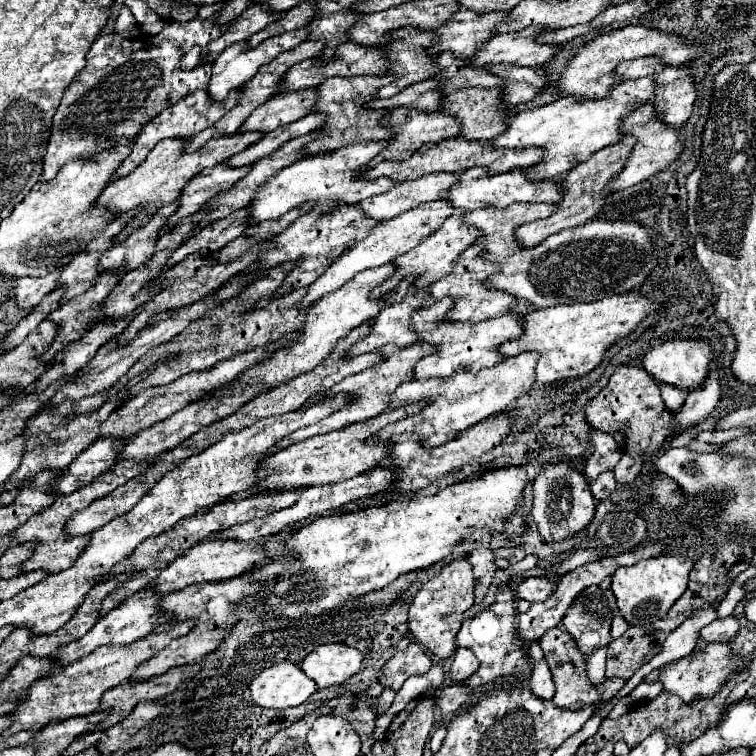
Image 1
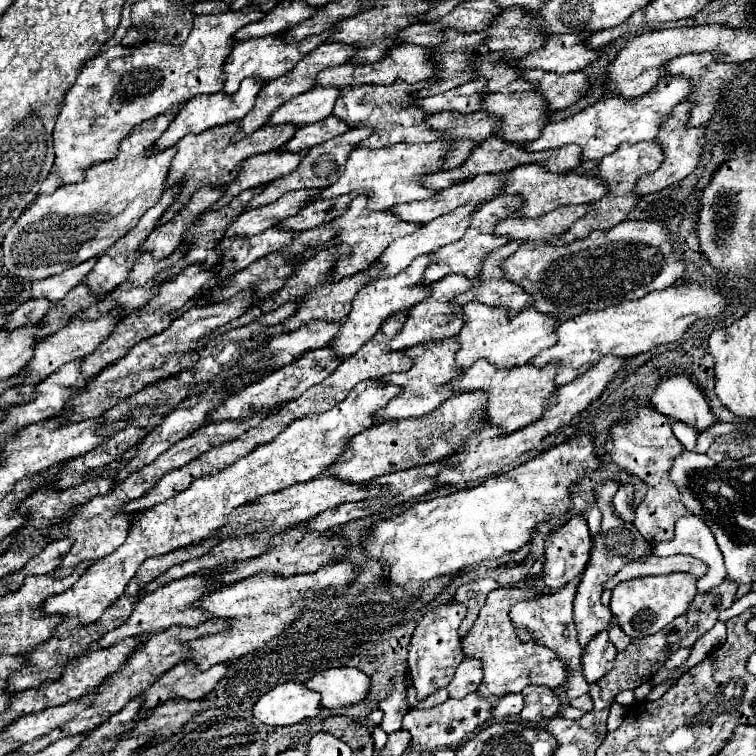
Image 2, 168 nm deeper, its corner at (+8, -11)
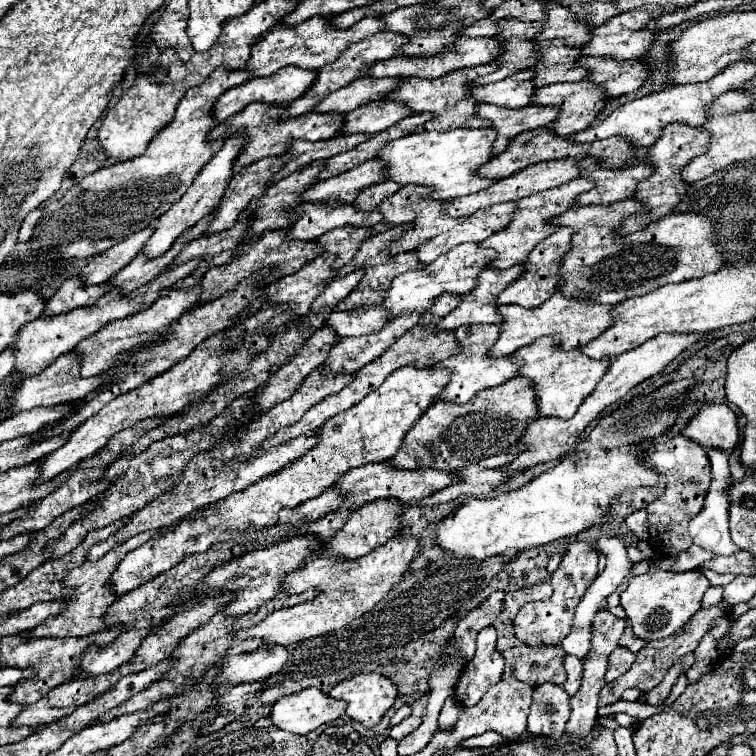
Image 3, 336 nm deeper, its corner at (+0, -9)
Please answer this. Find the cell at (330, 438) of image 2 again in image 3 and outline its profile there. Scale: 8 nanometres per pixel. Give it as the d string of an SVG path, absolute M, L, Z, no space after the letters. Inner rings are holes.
M407 366L391 372L379 386L379 390L365 396L359 404L355 404L347 412L341 412L335 418L331 418L317 432L319 444L301 458L293 460L287 468L251 484L249 488L237 494L231 494L229 498L209 508L197 510L191 518L175 524L175 528L163 534L163 538L149 540L141 548L129 552L115 570L115 574L111 576L113 590L117 594L127 594L137 586L141 586L143 582L155 578L155 574L171 570L171 566L183 560L183 554L199 554L219 542L225 542L225 530L229 528L245 532L251 526L251 530L259 532L263 528L275 526L279 522L277 516L279 510L297 508L299 504L317 498L327 488L335 486L339 474L345 474L347 470L357 466L389 460L391 456L397 454L407 430L411 430L417 418L421 418L421 414L439 398L449 378L451 374L447 374L447 370L435 370L431 366L427 368Z

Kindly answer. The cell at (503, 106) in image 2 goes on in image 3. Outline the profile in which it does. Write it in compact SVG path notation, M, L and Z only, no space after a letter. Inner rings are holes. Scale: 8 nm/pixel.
M561 82L537 88L533 104L559 106L561 114L551 124L551 130L559 136L571 136L591 126L595 116L605 108L609 98L603 98L603 90L593 82Z

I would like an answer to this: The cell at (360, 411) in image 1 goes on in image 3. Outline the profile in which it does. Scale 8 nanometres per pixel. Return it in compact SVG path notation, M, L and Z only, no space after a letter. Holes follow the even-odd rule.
M475 324L475 326L459 328L459 342L463 344L463 350L459 354L435 364L435 368L451 370L451 382L443 388L443 394L441 394L441 398L445 402L467 402L477 392L499 386L519 374L519 362L515 362L515 358L511 358L511 356L487 358L487 350L491 350L491 342L495 342L495 338L499 338L499 326L495 326L495 324Z

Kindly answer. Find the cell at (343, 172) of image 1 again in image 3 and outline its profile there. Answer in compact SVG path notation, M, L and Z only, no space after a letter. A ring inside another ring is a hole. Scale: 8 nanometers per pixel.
M457 128L457 130L445 130L445 132L421 132L421 134L407 134L405 138L393 140L389 142L383 150L379 150L379 158L383 158L389 168L387 168L387 178L405 186L405 184L423 184L423 186L431 186L433 194L431 198L435 200L451 200L457 196L467 196L467 194L475 194L477 190L485 190L489 186L493 186L497 180L489 180L489 178L481 178L479 176L479 168L483 164L487 164L493 158L491 146L495 142L497 134L491 128Z

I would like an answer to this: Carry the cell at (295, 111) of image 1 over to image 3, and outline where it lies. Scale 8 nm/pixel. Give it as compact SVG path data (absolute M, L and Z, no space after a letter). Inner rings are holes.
M359 78L337 92L331 92L321 104L317 104L317 112L351 112L371 100L379 100L379 94L387 94L387 90L395 90L403 78Z

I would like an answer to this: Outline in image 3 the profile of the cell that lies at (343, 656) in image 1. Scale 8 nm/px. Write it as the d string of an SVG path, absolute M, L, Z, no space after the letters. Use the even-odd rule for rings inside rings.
M357 674L351 680L339 682L329 696L347 702L347 716L355 722L373 728L395 704L397 686L383 674Z

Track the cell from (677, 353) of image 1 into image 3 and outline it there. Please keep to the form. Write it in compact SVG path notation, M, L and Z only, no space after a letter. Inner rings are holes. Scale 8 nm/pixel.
M707 402L691 424L683 428L683 436L697 442L703 450L719 448L723 452L731 452L739 444L737 416L727 406Z

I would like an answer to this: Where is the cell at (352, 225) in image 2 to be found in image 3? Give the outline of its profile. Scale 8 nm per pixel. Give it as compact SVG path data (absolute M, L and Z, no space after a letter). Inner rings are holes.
M403 186L397 194L393 194L391 198L383 200L377 210L383 214L383 220L391 226L397 226L397 224L411 224L409 230L403 232L403 236L399 238L399 242L393 242L391 244L391 254L399 254L403 250L415 250L415 246L435 238L437 234L441 232L447 232L451 230L453 226L457 226L459 222L463 222L463 218L451 218L443 208L445 208L445 200L433 200L433 198L427 198L427 194L431 194L431 190L427 190L427 186Z

